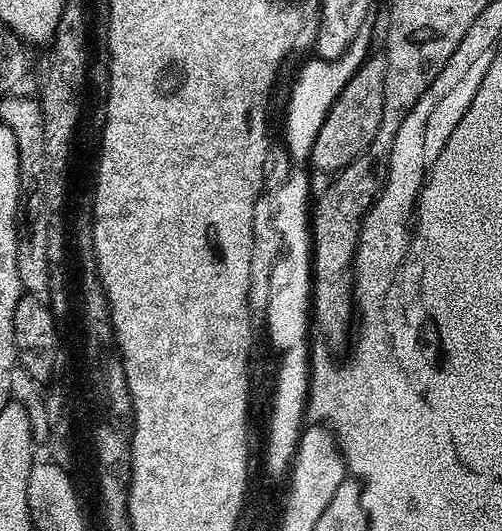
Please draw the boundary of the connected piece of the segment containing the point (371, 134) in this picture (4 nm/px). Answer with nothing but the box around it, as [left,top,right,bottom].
[310,51,388,175]

